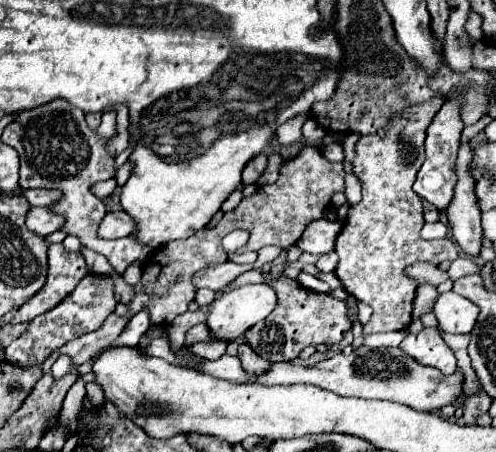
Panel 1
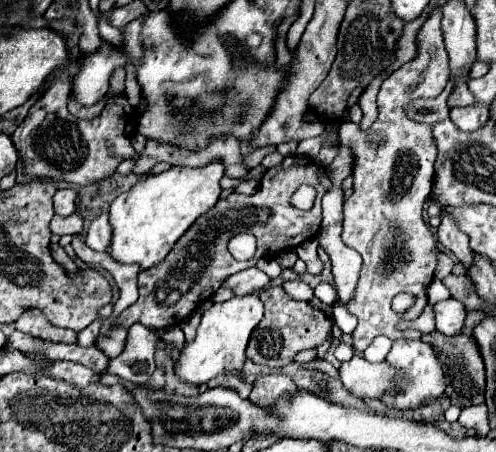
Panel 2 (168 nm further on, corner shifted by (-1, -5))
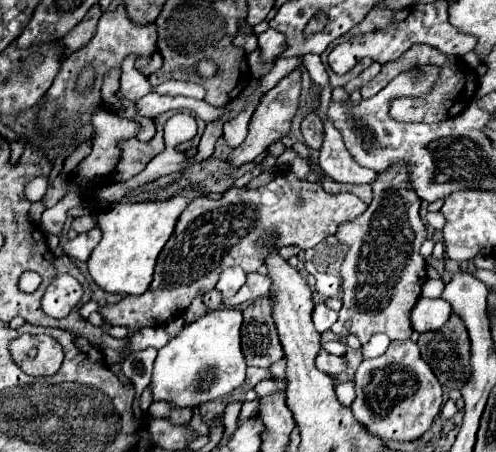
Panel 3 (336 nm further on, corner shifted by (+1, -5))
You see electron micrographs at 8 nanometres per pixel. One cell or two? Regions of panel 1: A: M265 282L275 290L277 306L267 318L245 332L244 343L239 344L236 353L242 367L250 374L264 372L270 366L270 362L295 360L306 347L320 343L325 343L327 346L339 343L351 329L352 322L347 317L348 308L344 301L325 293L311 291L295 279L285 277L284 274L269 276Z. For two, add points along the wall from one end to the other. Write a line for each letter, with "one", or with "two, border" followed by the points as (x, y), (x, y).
A: two, border (244, 342), (263, 358), (270, 361)

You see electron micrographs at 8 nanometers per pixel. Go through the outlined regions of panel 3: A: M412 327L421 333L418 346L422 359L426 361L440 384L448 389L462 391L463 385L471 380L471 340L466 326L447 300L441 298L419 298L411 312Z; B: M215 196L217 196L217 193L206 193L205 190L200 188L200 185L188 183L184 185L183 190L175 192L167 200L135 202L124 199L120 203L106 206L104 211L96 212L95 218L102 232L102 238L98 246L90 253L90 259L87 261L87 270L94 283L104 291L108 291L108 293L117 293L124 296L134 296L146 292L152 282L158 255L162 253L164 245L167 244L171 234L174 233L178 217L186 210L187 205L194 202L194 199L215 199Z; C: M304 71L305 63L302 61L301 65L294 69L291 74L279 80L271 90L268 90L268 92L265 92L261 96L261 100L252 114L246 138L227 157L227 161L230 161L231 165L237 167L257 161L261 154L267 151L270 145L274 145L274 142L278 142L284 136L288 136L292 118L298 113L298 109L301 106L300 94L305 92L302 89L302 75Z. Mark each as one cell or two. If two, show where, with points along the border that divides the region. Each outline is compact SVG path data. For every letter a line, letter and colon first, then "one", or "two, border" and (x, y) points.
A: two, border (452, 313), (439, 328), (421, 333)
B: one
C: one

